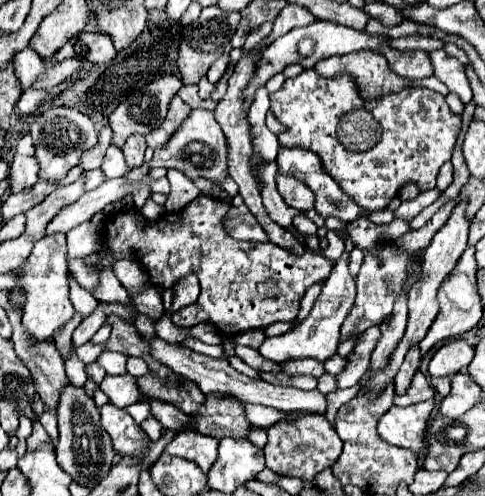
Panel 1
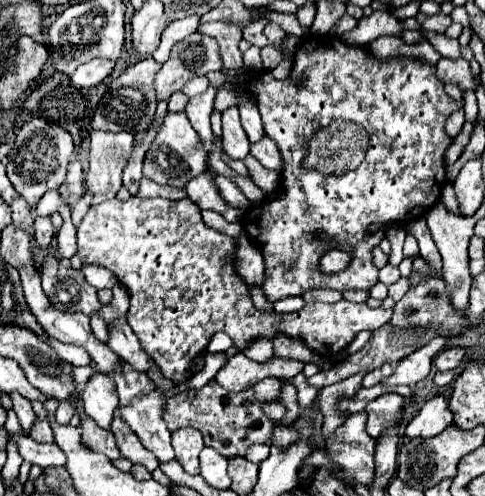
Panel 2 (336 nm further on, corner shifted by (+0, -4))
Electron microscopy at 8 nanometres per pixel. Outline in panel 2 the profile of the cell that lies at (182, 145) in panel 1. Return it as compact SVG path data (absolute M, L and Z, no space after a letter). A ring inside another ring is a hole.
M167 112L155 140L151 142L145 158L143 158L143 178L149 178L163 186L185 188L185 184L203 174L205 170L205 150L199 142L197 132L187 120L185 112Z

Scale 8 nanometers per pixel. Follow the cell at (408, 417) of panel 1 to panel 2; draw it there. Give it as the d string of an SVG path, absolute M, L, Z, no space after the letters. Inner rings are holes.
M383 394L381 398L369 402L369 406L365 408L369 436L377 438L385 428L393 426L395 420L401 416L403 402L405 400L397 394Z

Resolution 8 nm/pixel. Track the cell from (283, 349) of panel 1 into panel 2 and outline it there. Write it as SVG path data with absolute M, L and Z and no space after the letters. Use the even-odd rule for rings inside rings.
M257 340L251 348L243 350L243 354L255 362L267 362L273 358L273 342L271 340Z

